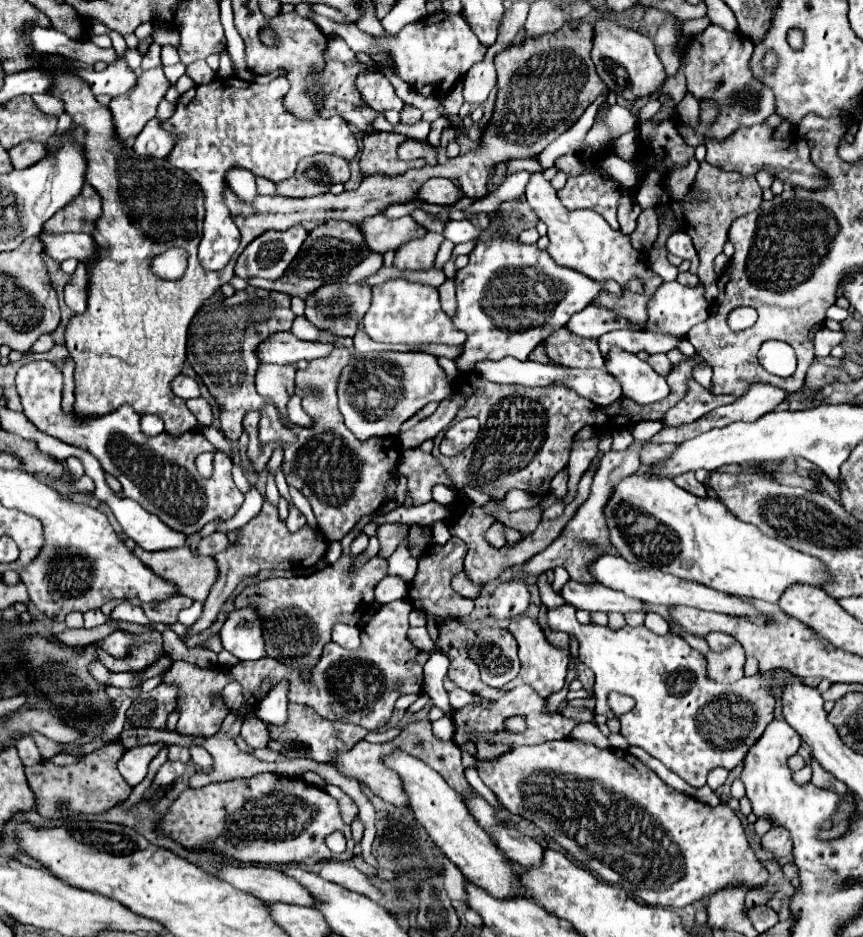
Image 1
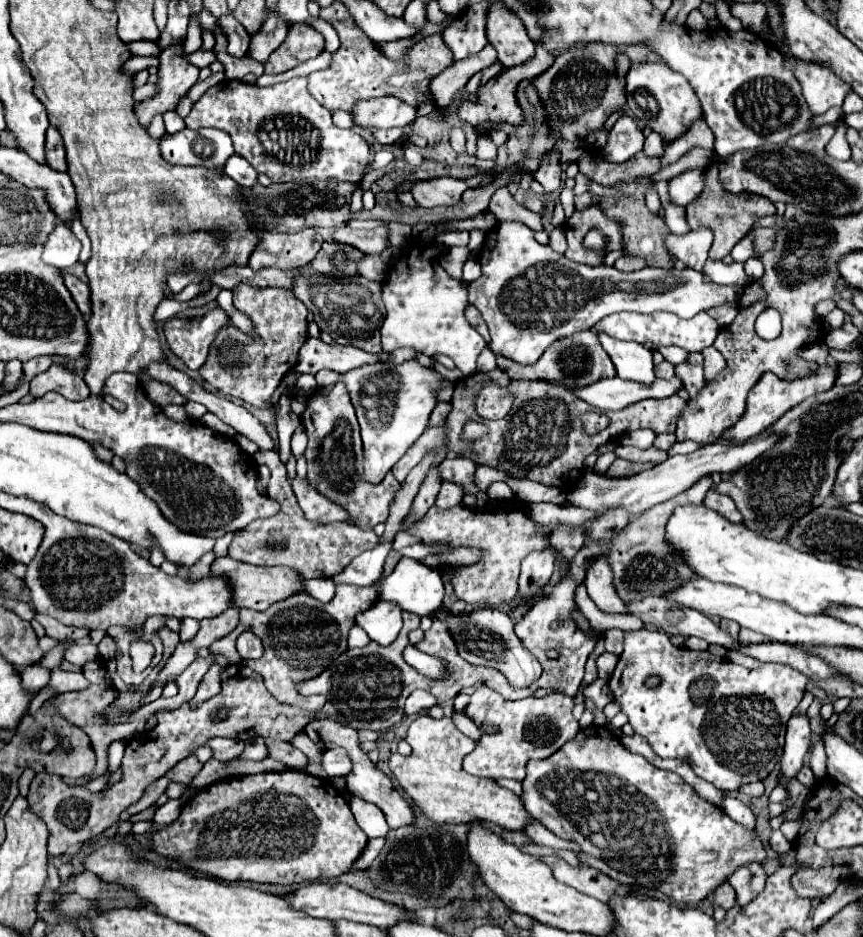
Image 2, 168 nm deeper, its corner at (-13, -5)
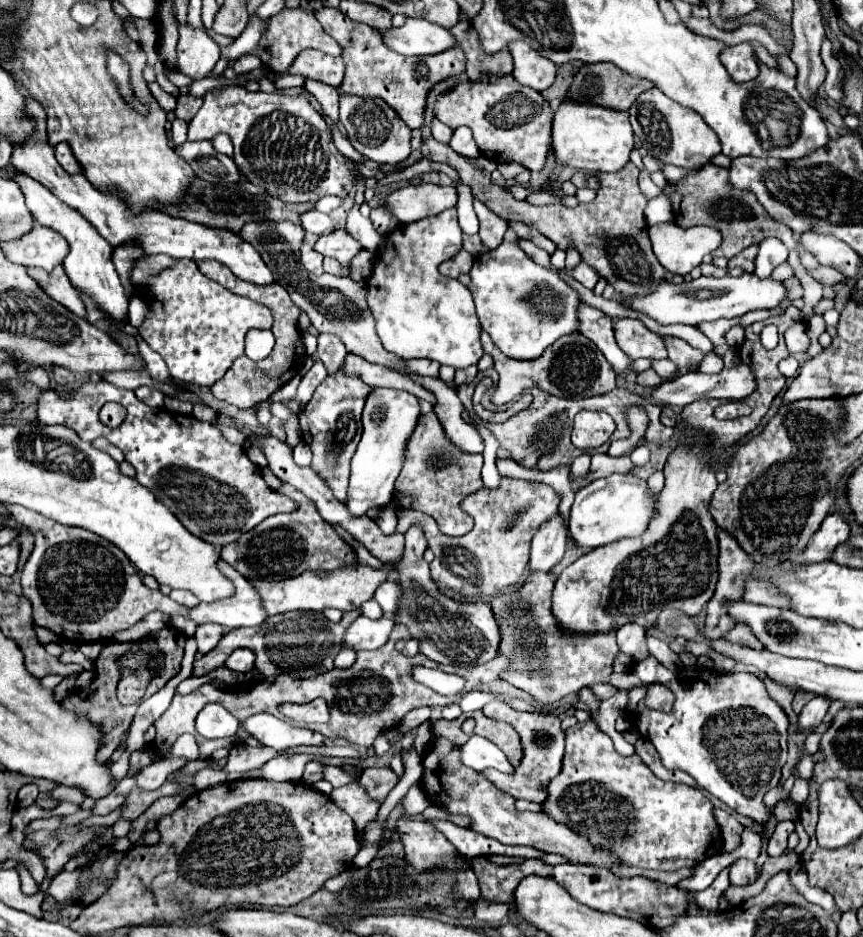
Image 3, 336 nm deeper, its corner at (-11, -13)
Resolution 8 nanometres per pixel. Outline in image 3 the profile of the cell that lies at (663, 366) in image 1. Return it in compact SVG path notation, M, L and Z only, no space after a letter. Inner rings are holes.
M647 369L639 375L639 385L643 385L643 387L655 387L655 385L661 385L661 383L663 383L663 379L653 369Z

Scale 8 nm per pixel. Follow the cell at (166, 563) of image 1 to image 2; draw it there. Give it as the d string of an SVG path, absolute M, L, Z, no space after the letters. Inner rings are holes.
M229 555L213 561L211 569L217 571L217 573L227 573L229 575L229 581L233 581L233 599L235 599L237 607L249 607L249 609L255 609L255 611L265 611L273 603L283 601L285 597L289 597L293 593L305 591L303 577L301 577L301 573L295 573L295 569L255 567L255 565L235 561Z

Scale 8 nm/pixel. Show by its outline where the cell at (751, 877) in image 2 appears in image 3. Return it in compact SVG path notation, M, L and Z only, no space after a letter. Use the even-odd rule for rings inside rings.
M737 859L729 867L729 879L731 879L731 885L739 885L739 887L745 887L745 885L753 883L757 879L755 863L749 861L749 859Z

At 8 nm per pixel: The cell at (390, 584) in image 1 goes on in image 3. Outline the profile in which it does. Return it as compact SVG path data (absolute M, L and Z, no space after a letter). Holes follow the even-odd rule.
M361 615L345 631L343 645L353 649L379 649L389 641L393 627L395 627L395 621L391 617L369 619Z

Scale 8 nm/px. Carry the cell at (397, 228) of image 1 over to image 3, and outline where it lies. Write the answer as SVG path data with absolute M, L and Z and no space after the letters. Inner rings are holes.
M337 229L333 233L321 235L321 239L315 243L315 249L325 255L325 257L333 257L339 263L347 265L351 263L351 259L363 249L361 243L357 239L353 239L345 229Z

